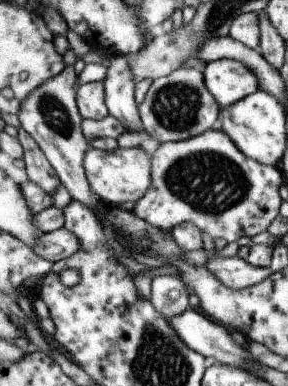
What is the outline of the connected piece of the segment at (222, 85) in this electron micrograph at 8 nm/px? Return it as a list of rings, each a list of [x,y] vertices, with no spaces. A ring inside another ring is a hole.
[[[220,59],[206,64],[206,86],[221,108],[228,108],[260,90],[256,74],[243,62]]]

